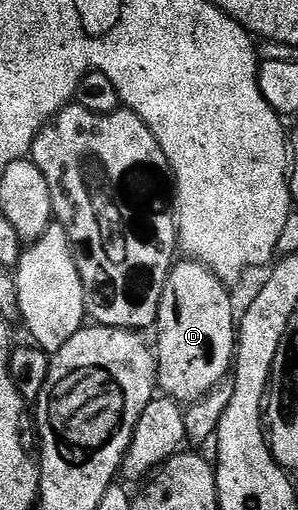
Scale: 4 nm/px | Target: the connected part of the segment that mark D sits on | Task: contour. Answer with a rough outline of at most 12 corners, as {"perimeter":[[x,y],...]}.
{"perimeter":[[204,264],[170,269],[158,388],[199,400],[231,373],[236,312]]}

